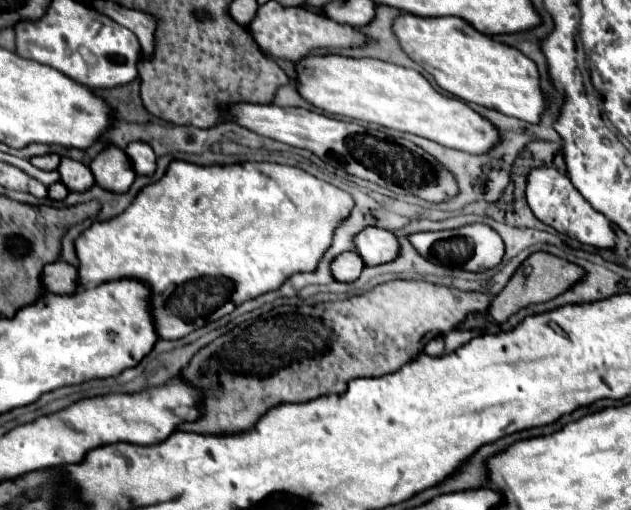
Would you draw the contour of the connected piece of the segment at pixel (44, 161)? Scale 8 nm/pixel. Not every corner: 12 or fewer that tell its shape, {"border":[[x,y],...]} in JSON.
{"border":[[57,155],[31,157],[31,165],[55,171],[61,159]]}

